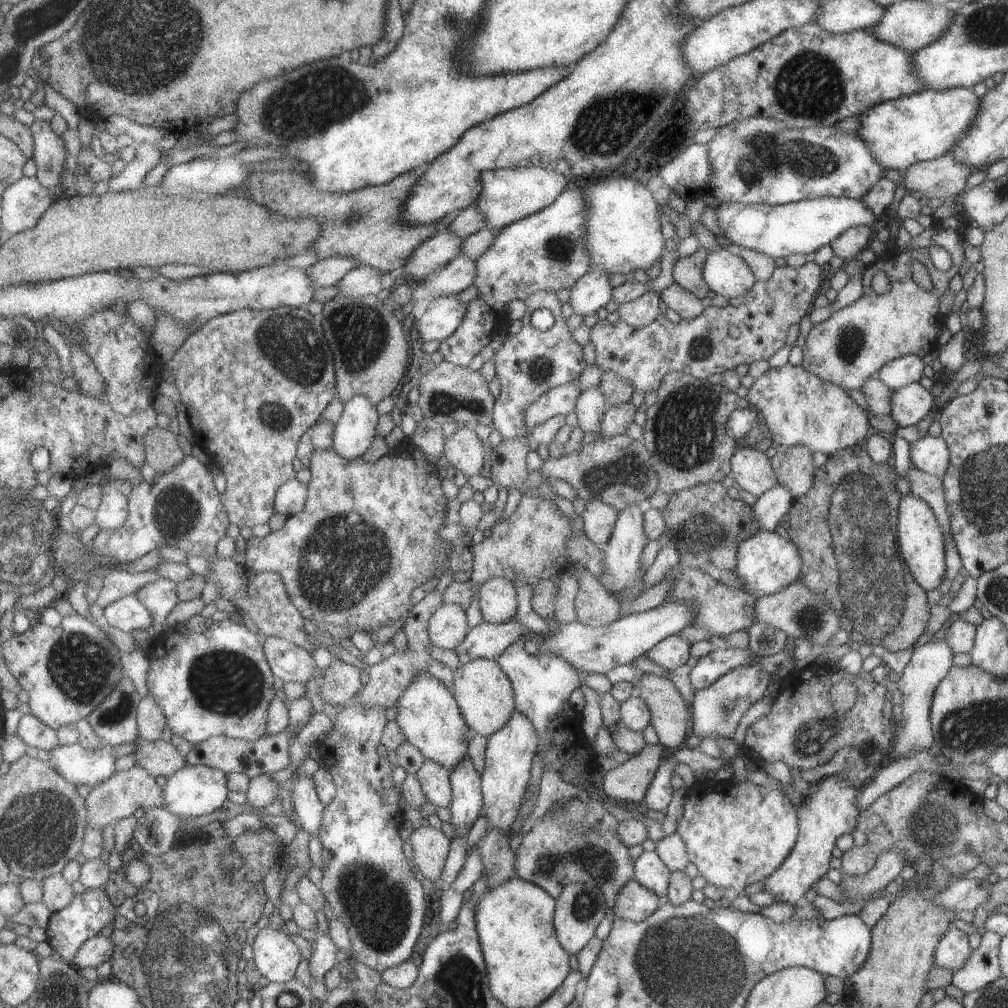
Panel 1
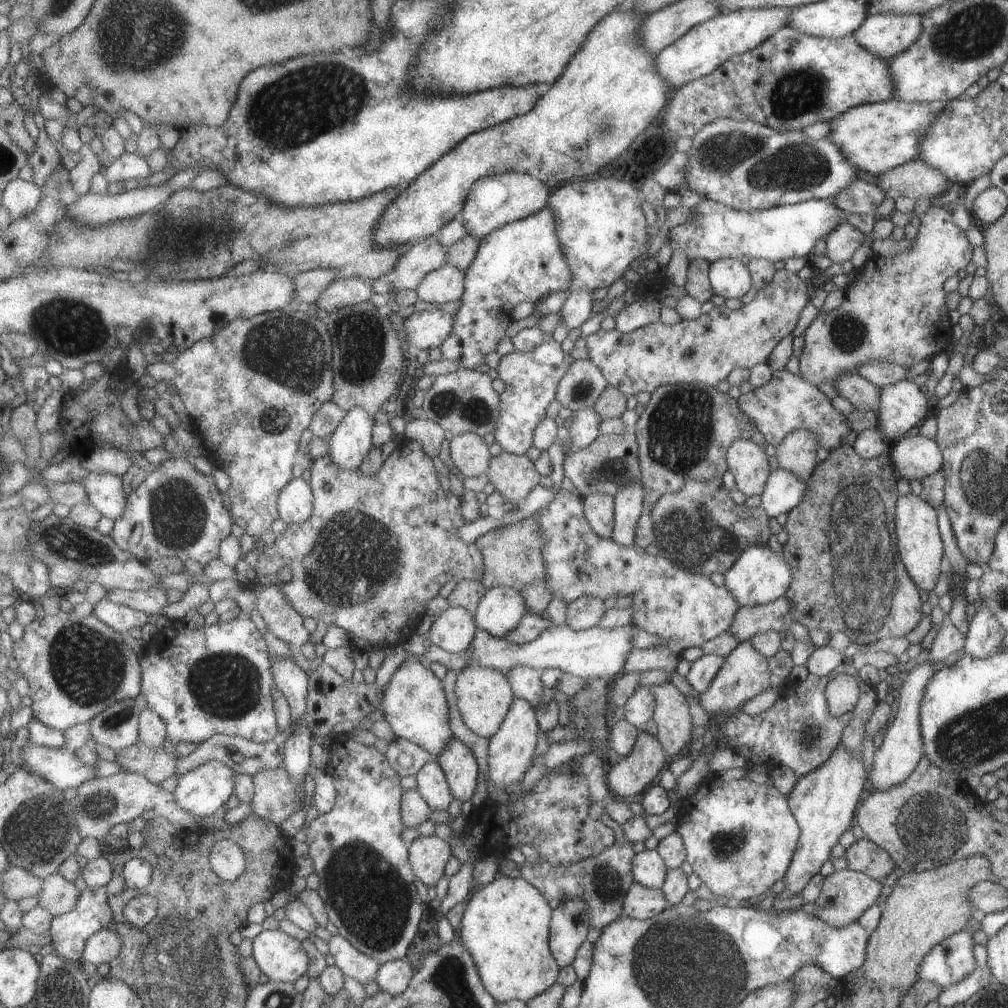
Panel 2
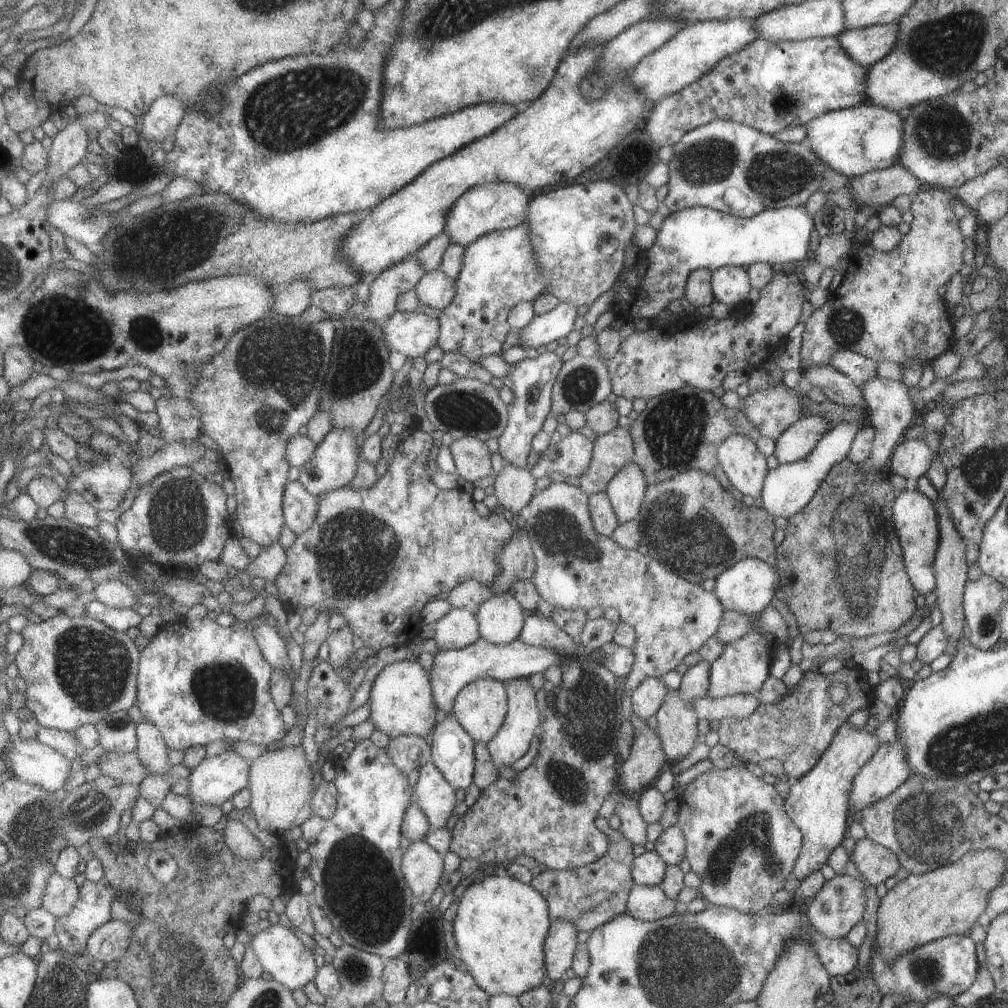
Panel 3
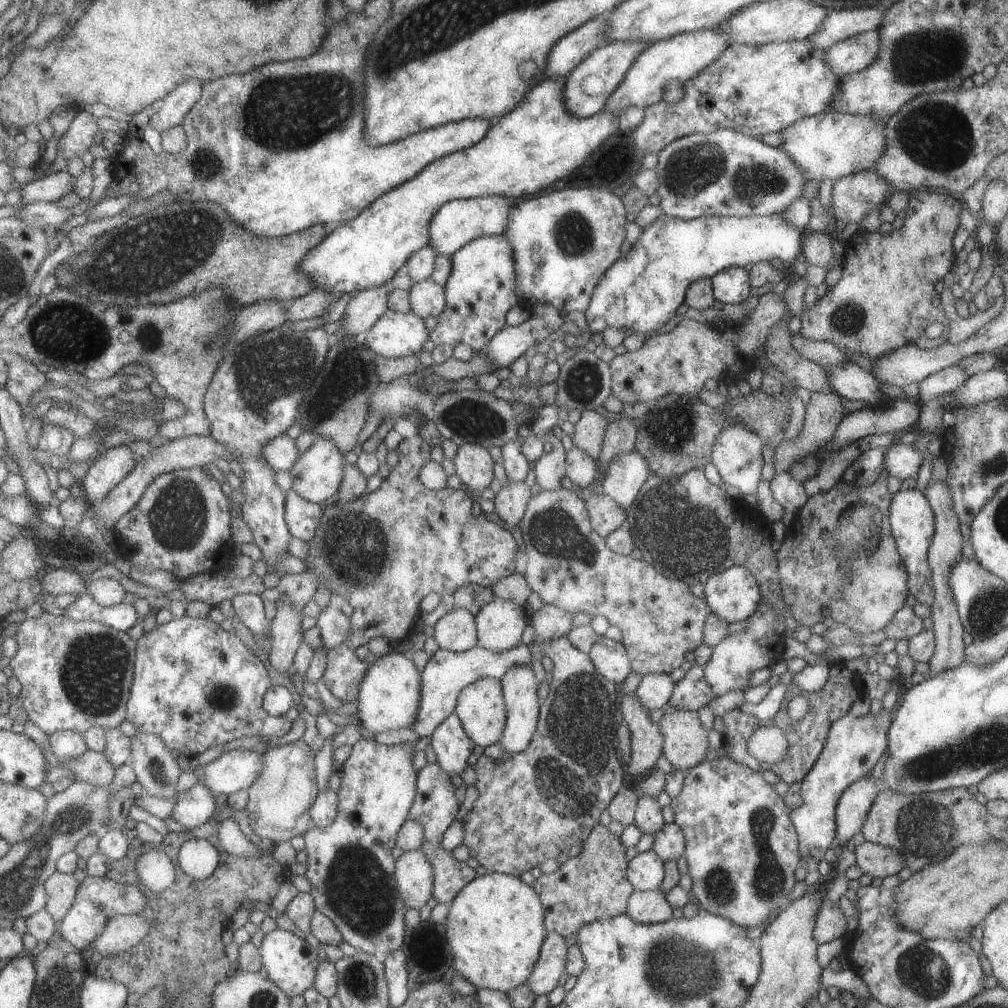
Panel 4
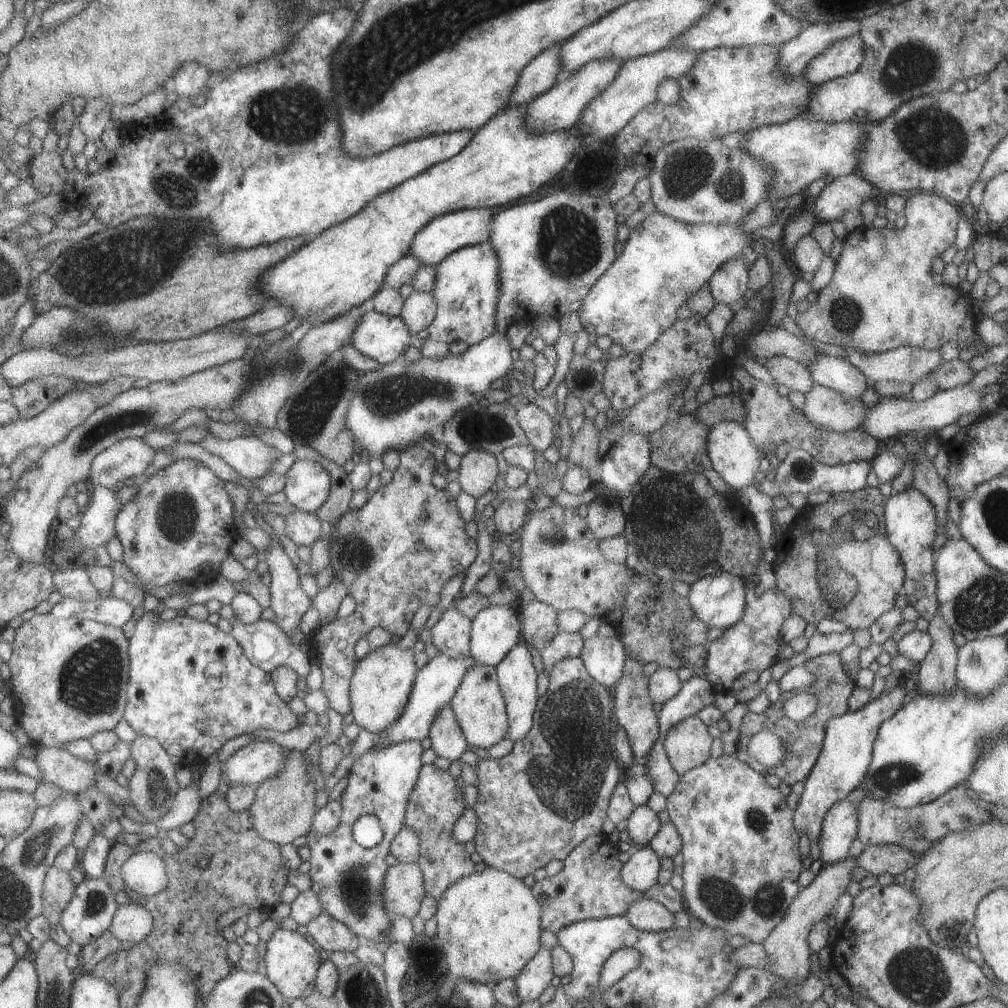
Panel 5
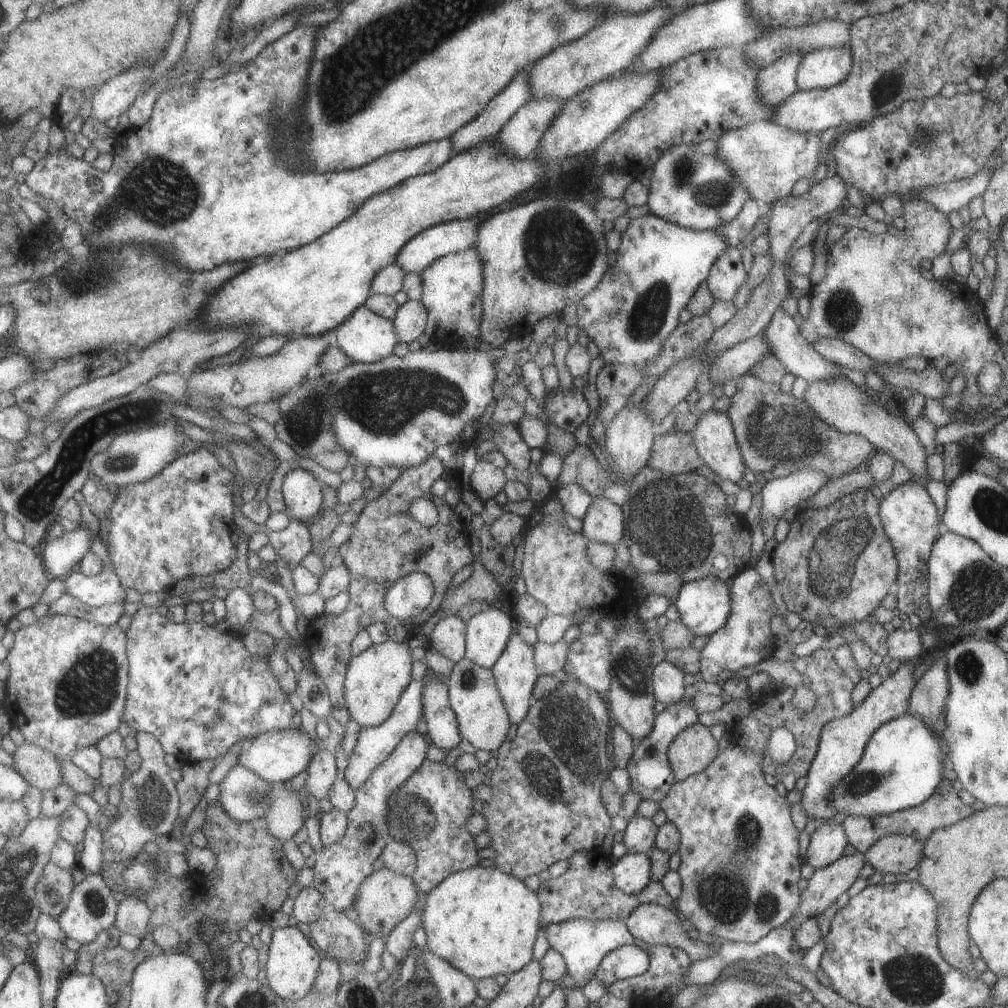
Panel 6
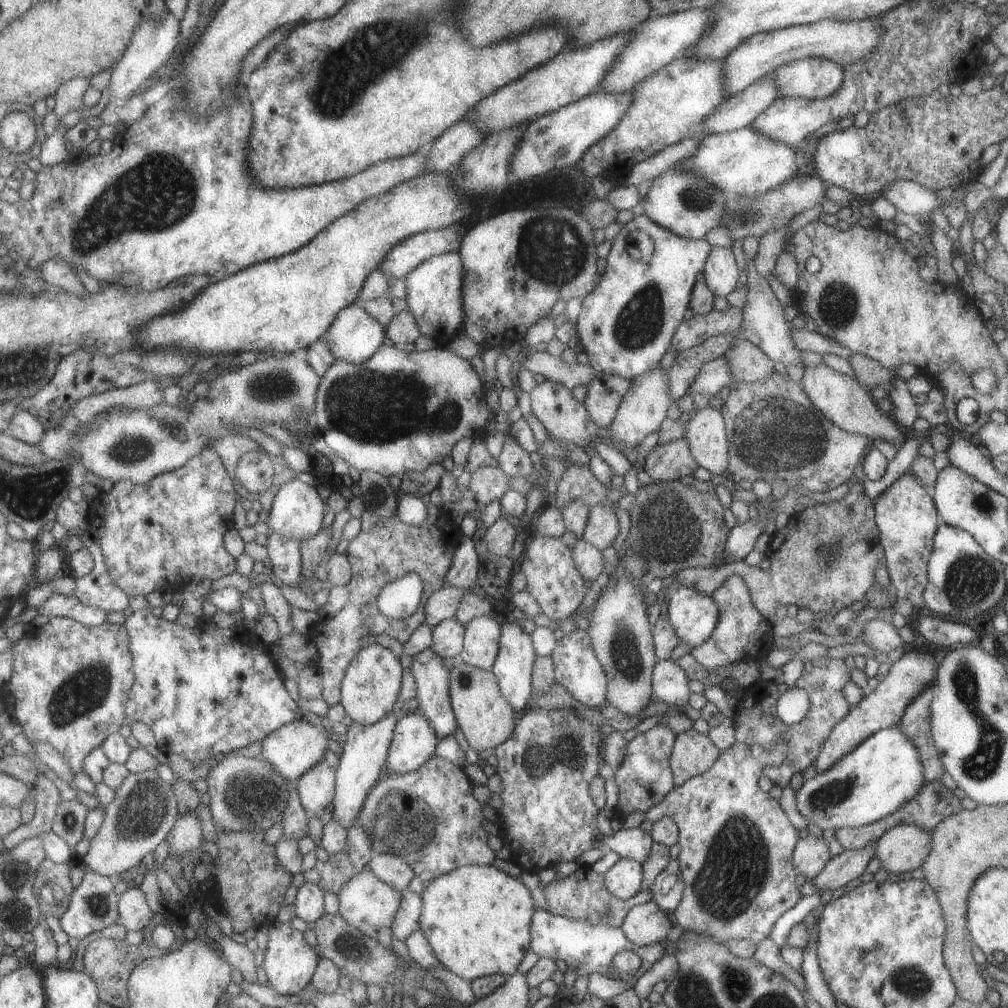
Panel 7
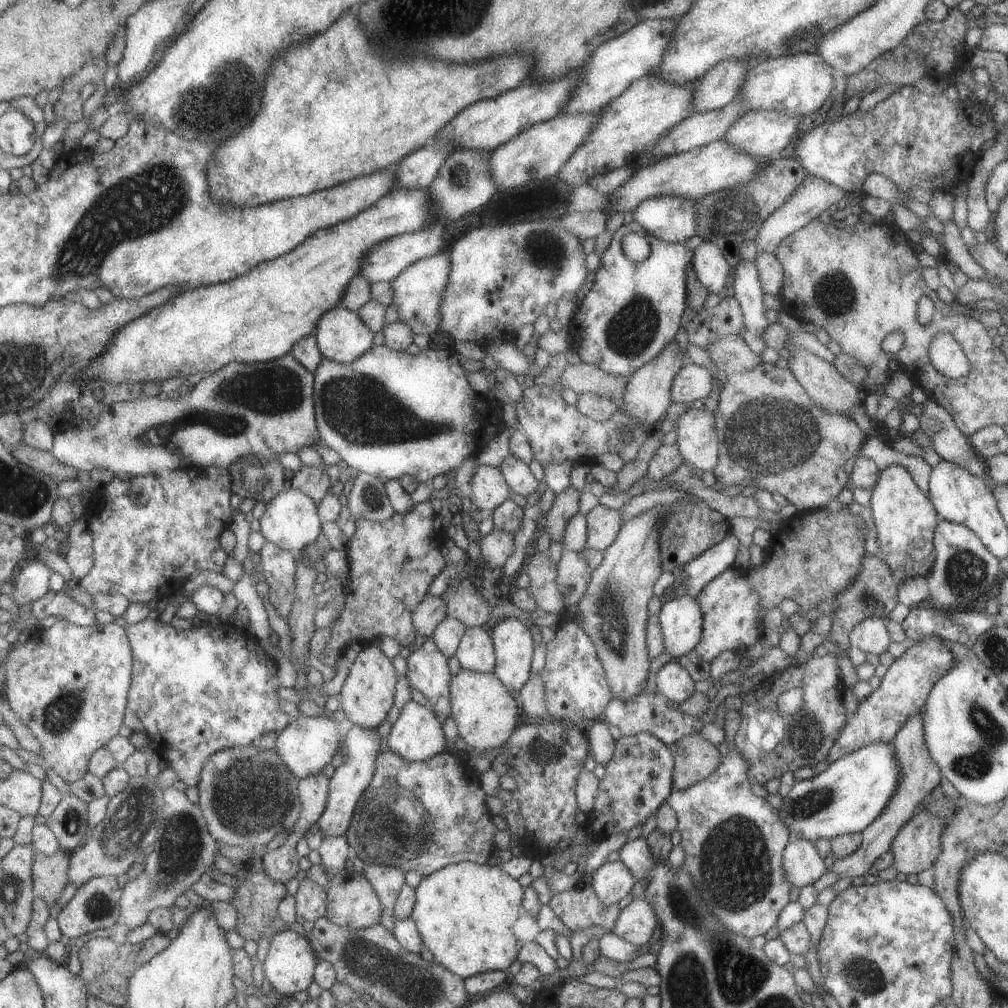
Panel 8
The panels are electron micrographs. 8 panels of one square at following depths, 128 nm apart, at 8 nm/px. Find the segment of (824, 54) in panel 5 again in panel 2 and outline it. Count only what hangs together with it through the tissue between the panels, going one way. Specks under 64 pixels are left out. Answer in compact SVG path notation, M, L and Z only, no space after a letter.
M893 13L869 15L851 36L863 50L887 61L917 38L921 32L920 16Z

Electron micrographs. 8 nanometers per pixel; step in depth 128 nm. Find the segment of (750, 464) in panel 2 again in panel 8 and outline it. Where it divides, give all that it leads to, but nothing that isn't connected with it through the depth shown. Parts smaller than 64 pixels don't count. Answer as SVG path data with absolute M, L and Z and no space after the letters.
M687 406L677 418L675 443L681 458L697 470L712 470L718 459L718 440L714 414Z

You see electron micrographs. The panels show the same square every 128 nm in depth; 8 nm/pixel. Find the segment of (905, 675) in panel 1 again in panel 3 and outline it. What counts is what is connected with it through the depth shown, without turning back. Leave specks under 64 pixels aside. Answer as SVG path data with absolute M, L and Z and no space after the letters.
M898 736L892 745L881 743L855 774L848 793L849 814L871 807L911 776Z

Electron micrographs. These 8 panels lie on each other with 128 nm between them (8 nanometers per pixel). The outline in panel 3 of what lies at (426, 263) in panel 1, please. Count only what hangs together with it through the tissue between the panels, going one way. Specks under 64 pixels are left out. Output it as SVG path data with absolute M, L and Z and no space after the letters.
M413 254L410 258L391 266L390 270L385 270L370 279L371 296L367 300L369 318L373 322L379 322L383 316L390 317L398 310L398 296L417 288L424 274L419 256Z

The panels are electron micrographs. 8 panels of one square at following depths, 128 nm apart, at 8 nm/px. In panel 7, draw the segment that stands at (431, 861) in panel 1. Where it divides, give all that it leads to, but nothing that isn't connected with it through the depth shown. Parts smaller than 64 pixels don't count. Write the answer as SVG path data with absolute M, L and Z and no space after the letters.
M367 870L355 874L346 885L343 885L342 892L338 894L338 913L343 915L347 922L359 927L363 934L378 940L389 948L393 942L395 915L401 909L402 898L401 891L383 882L379 876L373 874L373 871Z

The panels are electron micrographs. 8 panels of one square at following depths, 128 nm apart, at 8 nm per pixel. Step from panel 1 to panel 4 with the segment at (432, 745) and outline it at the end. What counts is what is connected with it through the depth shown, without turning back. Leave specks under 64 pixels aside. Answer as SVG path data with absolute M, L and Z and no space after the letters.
M389 652L368 666L358 695L358 721L368 731L377 734L389 730L412 729L419 722L423 702L422 672L411 655Z

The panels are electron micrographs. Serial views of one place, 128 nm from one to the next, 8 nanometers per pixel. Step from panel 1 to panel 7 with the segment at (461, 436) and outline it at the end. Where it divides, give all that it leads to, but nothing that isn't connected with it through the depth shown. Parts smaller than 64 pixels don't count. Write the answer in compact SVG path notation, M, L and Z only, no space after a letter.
M499 466L497 467L481 467L471 474L471 481L469 488L474 494L474 503L477 503L481 507L486 504L491 504L493 500L500 501L505 493L510 489L509 487L510 476Z

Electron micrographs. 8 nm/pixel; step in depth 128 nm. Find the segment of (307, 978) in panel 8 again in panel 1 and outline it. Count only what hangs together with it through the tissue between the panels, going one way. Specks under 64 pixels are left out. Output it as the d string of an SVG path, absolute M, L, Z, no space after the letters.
M265 927L259 930L253 944L256 965L269 981L286 983L296 978L303 960L301 948L289 933Z

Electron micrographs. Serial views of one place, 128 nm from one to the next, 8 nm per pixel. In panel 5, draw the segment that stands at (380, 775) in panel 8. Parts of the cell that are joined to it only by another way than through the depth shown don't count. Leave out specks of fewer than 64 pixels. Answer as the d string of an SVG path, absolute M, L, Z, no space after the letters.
M424 764L418 784L410 796L405 824L416 830L419 835L422 844L419 863L423 871L427 895L433 897L435 901L442 899L451 885L477 870L475 862L465 851L465 843L461 842L454 833L455 825L466 810L465 792L457 786L453 774L435 764Z

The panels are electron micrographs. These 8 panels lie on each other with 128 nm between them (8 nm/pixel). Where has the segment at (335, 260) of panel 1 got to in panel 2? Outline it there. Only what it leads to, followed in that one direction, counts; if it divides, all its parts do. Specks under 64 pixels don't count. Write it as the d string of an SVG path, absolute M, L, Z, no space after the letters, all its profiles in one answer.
M313 269L293 276L297 286L295 305L318 302L321 293L337 278L335 269Z

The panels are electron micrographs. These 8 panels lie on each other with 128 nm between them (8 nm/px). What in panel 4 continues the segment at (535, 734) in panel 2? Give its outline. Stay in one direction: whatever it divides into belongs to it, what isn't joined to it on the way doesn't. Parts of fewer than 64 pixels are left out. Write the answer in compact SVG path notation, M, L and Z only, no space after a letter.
M515 666L506 674L506 677L500 681L503 684L508 722L503 738L499 740L501 748L508 754L515 756L519 752L523 753L529 748L535 732L539 728L539 678L537 678L532 666Z

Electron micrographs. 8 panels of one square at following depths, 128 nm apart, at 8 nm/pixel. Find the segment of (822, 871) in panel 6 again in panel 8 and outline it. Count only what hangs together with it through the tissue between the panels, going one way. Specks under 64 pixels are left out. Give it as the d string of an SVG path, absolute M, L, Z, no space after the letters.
M922 712L908 717L908 721L895 733L891 746L899 770L897 786L881 814L860 832L860 847L845 858L835 859L833 866L827 869L839 874L841 878L865 875L875 859L890 850L892 838L895 838L897 831L919 810L920 801L939 785L941 780L939 767L931 760L923 740Z

